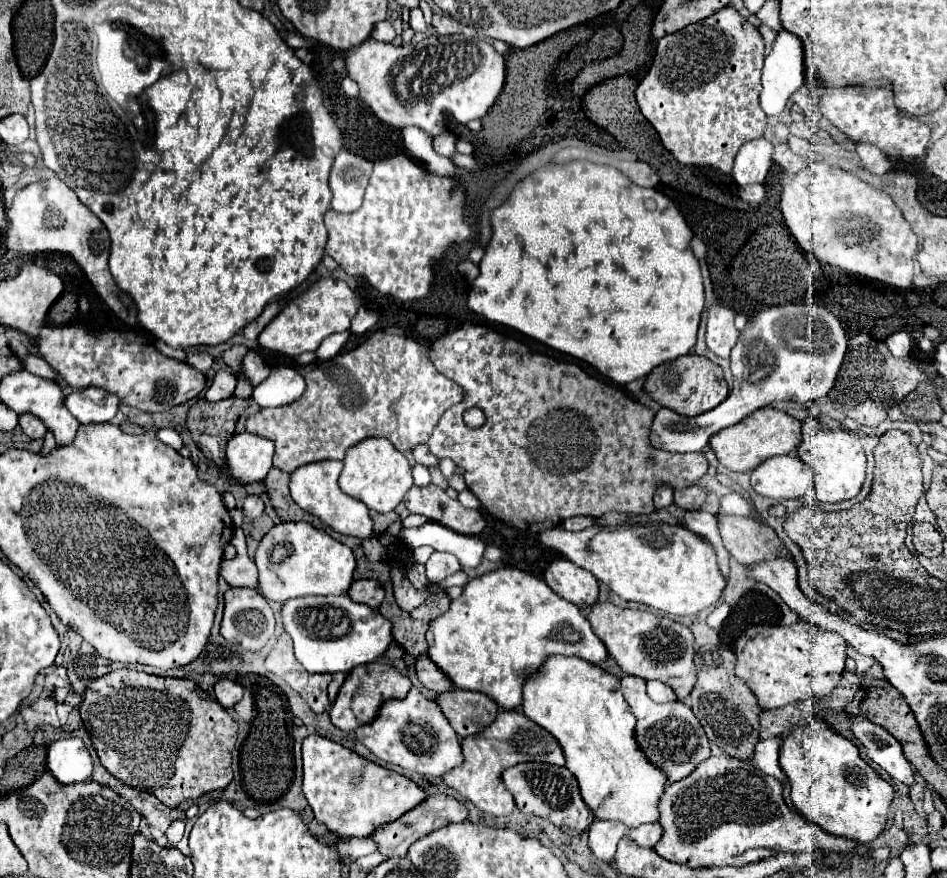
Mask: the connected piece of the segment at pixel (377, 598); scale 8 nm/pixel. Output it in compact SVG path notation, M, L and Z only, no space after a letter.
M358 579L350 585L348 597L356 603L364 603L370 607L380 607L382 603L382 585L376 579Z

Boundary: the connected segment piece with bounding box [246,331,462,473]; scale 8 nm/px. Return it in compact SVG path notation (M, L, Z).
M374 331L362 345L348 353L340 353L328 361L320 361L306 377L306 395L288 403L286 407L260 409L246 419L246 431L268 437L276 445L274 465L290 473L300 465L324 459L344 459L348 447L366 437L386 437L398 451L414 449L426 443L436 427L438 419L454 405L462 401L462 389L438 373L428 357L428 347L400 335L388 335Z

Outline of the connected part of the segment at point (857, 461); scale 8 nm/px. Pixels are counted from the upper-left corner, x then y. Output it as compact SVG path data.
M808 419L804 423L804 439L798 445L798 455L802 461L814 467L814 489L818 501L822 503L840 503L858 495L864 477L866 477L866 455L860 445L860 439L848 431L834 431L822 425L818 419Z

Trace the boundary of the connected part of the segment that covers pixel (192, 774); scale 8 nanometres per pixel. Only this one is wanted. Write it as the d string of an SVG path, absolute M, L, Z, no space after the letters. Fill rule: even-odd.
M130 669L112 671L88 683L80 703L80 717L92 735L102 765L114 777L156 795L168 807L178 807L182 801L196 799L214 789L224 789L232 781L230 763L238 723L194 681L158 677Z

